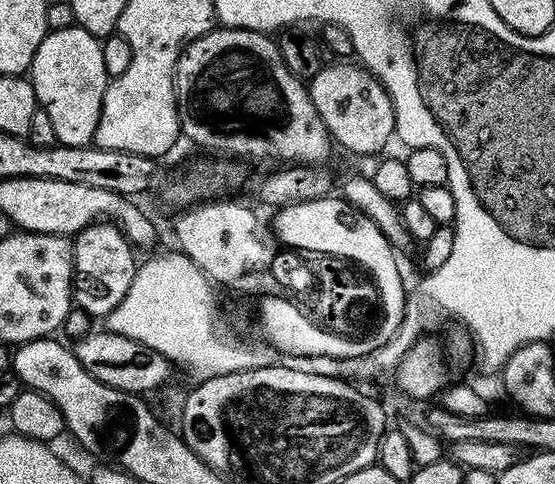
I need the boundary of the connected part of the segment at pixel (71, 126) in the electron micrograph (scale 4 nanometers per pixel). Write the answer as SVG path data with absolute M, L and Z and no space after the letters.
M79 25L48 33L34 55L29 79L34 86L36 103L52 119L59 144L67 147L91 146L109 83L100 39Z

